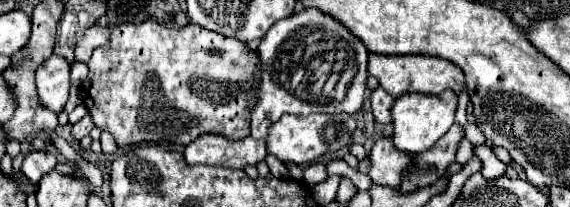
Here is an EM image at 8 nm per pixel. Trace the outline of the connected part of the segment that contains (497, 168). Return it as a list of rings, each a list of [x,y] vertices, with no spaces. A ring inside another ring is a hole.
[[[476,146],[474,154],[484,162],[484,166],[480,170],[480,172],[484,172],[484,178],[496,178],[496,176],[500,176],[500,174],[506,172],[506,164],[496,158],[496,154],[492,152],[492,148],[488,148],[488,146]]]

